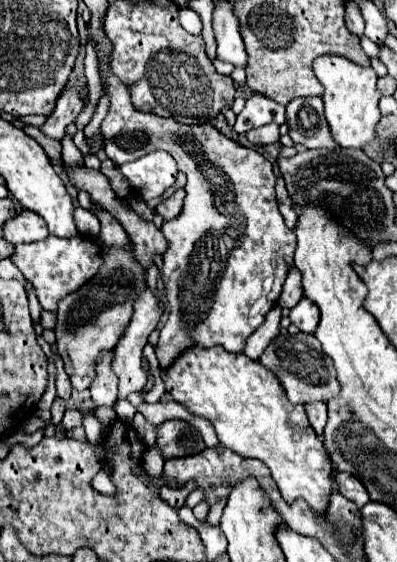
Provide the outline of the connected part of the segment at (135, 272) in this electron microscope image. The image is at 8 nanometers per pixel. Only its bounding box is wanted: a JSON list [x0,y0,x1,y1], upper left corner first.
[56,247,146,391]

